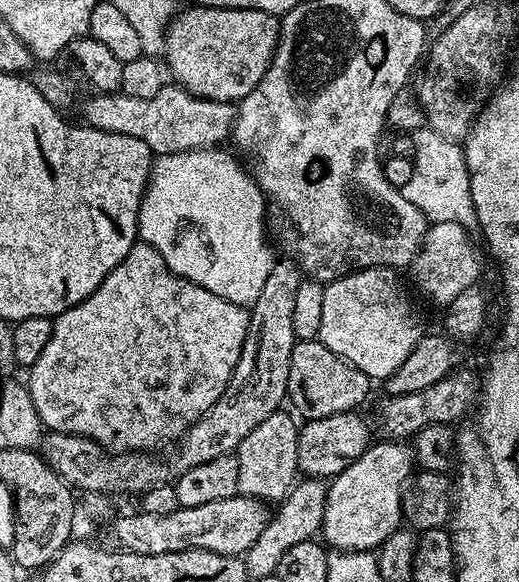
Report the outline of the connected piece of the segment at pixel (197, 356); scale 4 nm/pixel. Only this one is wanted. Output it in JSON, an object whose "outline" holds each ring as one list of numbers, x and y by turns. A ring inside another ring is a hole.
{"outline":[[137,241,134,247,128,252,128,256,80,304,68,308,57,318,53,319,52,337,40,352,40,360,29,367,30,382,28,389,32,396,32,404,36,404,36,412,42,420,42,425,47,431,55,430,65,434,75,434,81,438,91,438,93,442,99,442,111,452,158,452,169,447,178,441,185,434,186,429,192,424,196,424,220,400,222,389,228,384,232,372,236,368,236,360,240,360,240,352,244,348,244,340,248,332,250,316,245,306,237,306,212,292,208,288,200,288,195,282,184,280,176,276,164,264,160,252,156,252,154,246,149,246,144,241]]}

